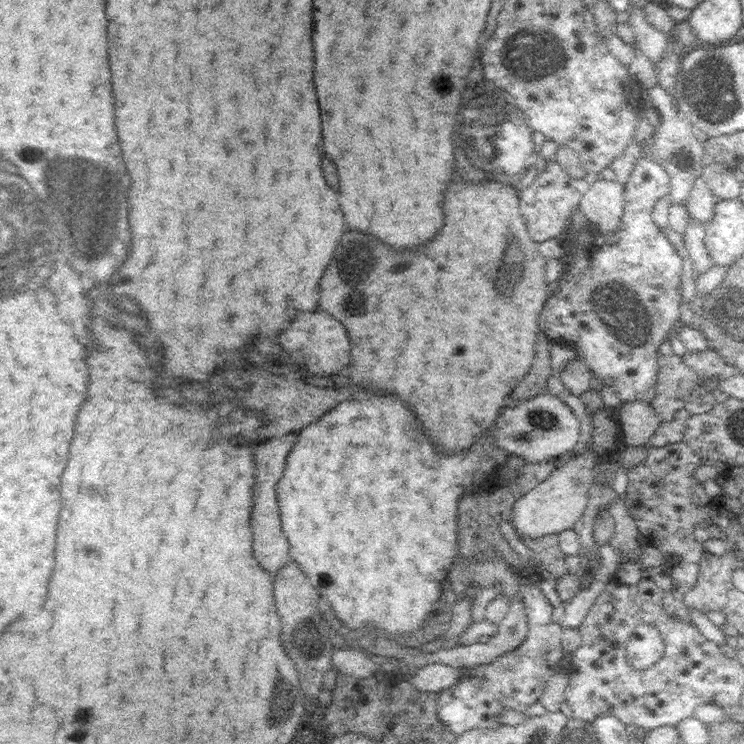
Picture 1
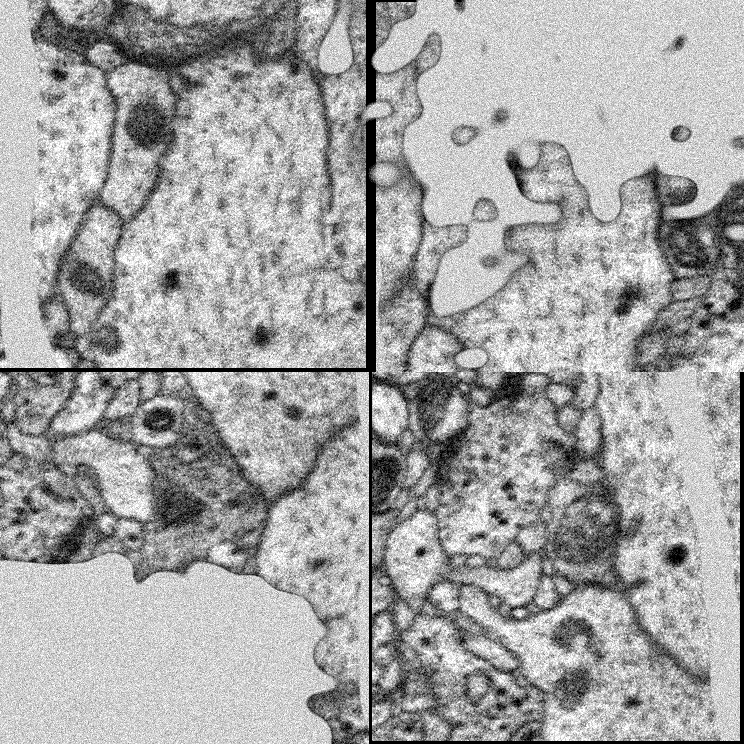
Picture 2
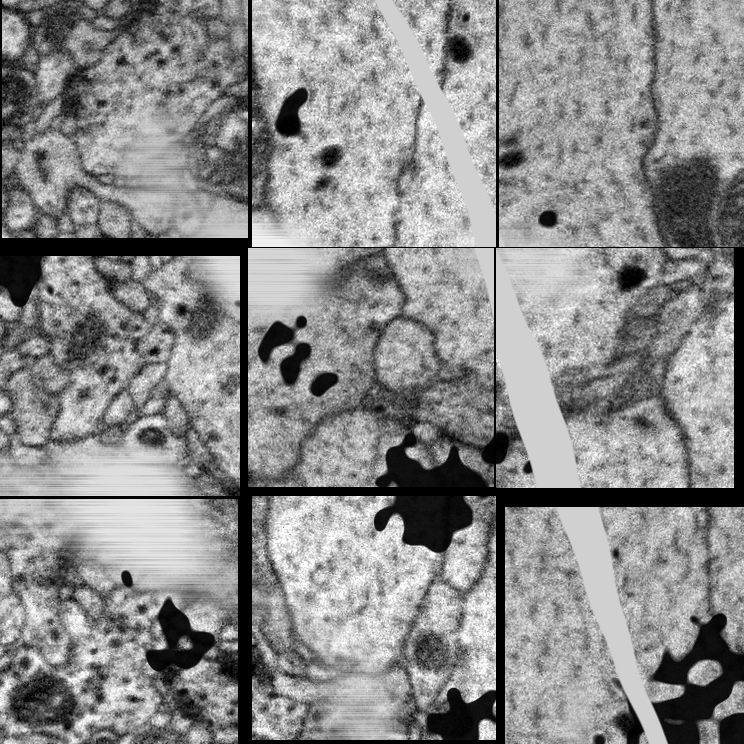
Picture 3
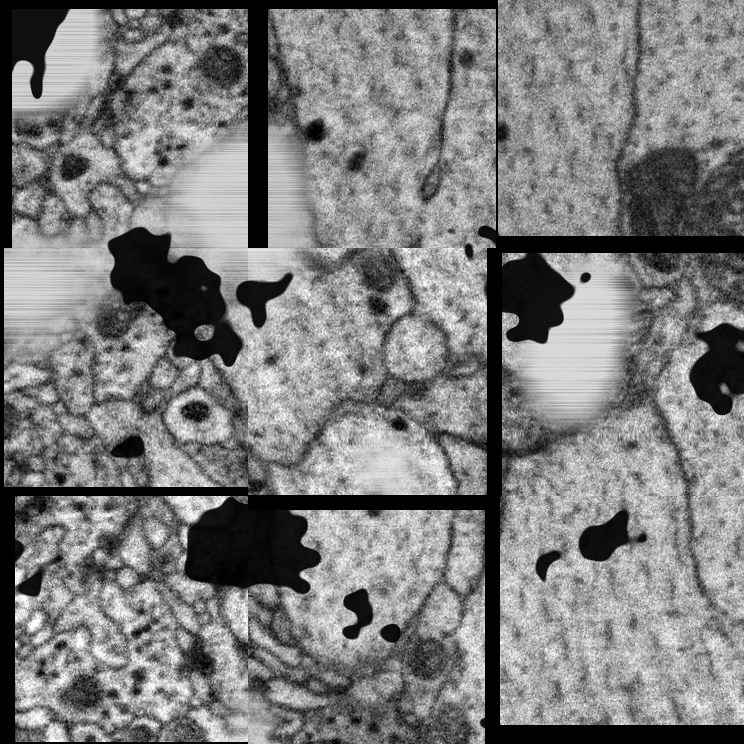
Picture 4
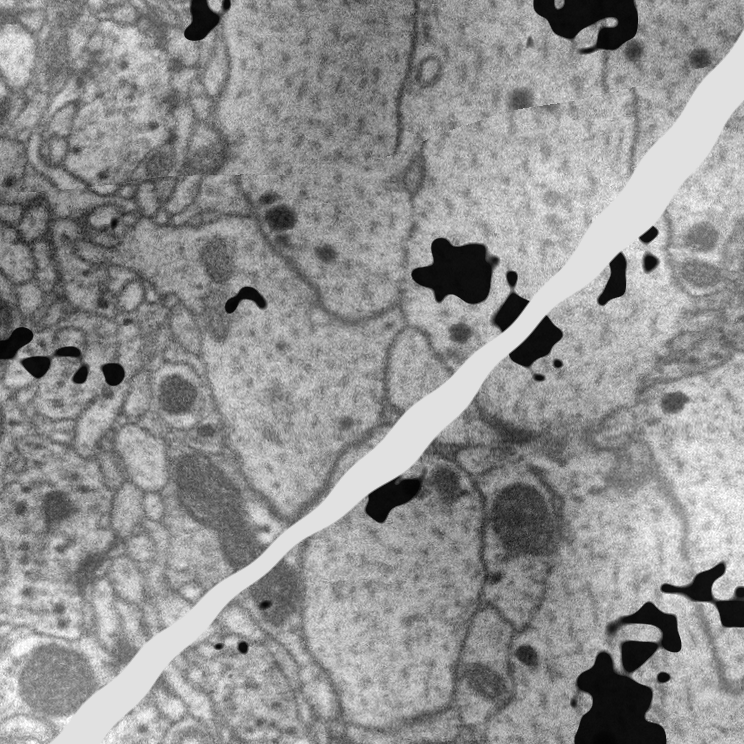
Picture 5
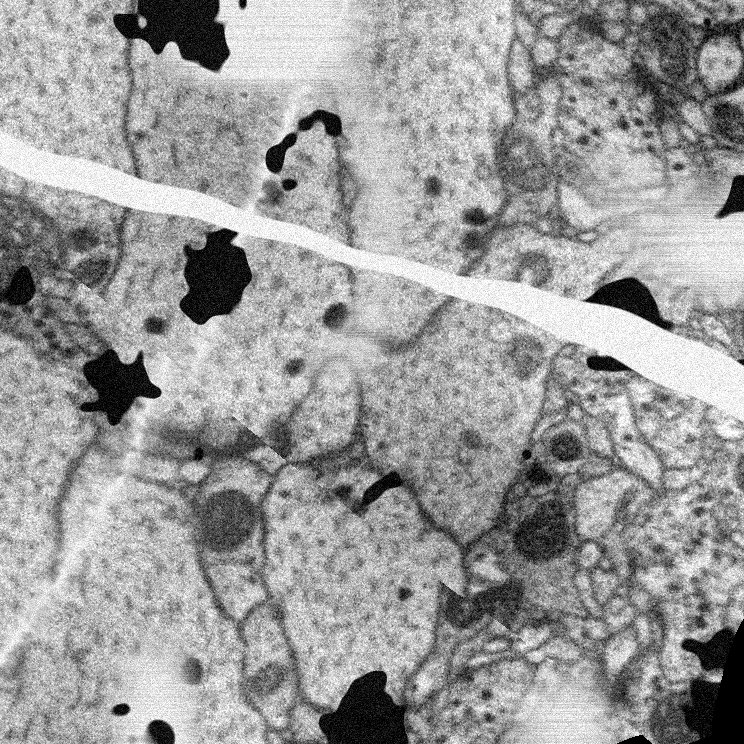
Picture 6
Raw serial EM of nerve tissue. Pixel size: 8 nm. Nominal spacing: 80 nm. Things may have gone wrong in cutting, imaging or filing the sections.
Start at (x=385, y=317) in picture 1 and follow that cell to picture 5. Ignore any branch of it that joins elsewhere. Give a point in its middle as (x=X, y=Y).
(x=293, y=387)

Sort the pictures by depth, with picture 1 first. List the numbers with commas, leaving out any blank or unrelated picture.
1, 4, 3, 2, 6, 5

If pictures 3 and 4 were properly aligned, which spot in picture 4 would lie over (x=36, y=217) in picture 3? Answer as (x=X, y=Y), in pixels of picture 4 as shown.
(x=66, y=229)

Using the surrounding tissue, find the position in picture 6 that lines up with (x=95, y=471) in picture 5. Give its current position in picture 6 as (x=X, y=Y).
(x=649, y=519)

